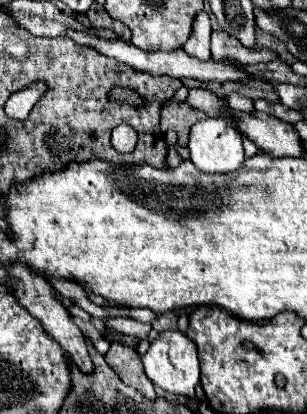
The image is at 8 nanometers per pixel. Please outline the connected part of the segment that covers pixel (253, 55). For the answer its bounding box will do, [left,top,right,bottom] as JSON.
[211,32,279,64]

